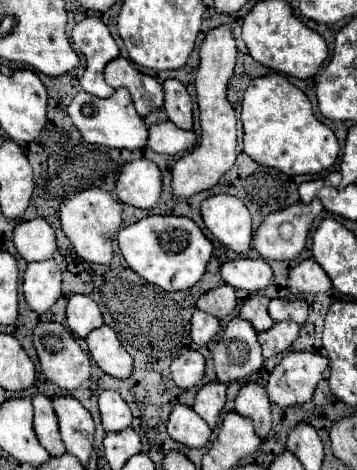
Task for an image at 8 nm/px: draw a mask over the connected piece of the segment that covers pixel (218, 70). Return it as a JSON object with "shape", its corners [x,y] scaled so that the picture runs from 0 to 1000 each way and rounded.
{"shape":[[[619,53],[597,62],[574,79],[557,104],[557,121],[563,130],[546,155],[546,194],[552,194],[552,223],[557,223],[557,253],[563,253],[563,304],[535,326],[496,338],[479,355],[479,411],[485,419],[513,419],[513,423],[602,398],[664,338],[658,236],[636,215],[636,172],[653,160],[658,121],[664,121],[647,53]]]}

